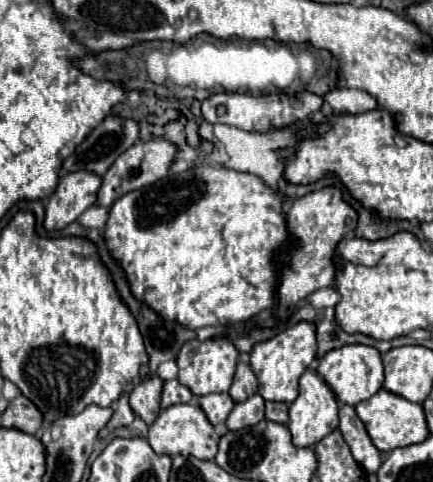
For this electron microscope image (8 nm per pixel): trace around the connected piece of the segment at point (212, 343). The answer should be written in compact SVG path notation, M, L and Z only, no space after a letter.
M211 337L205 341L191 339L181 347L181 351L177 355L177 365L179 365L177 381L181 385L189 387L199 397L209 395L209 393L229 391L233 375L235 375L237 357L239 357L239 351L235 349L231 339L227 339L227 337Z

